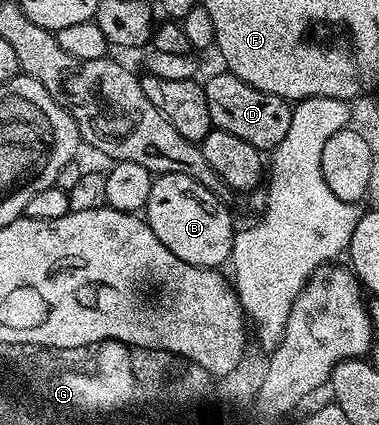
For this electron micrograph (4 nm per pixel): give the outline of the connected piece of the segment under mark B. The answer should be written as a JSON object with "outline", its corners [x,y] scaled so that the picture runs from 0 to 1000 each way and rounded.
{"outline":[[[425,409],[396,442],[385,520],[391,532],[491,621],[580,631],[612,605],[617,529],[612,504],[580,478],[583,459],[565,447],[546,447],[522,424],[478,409]]]}

